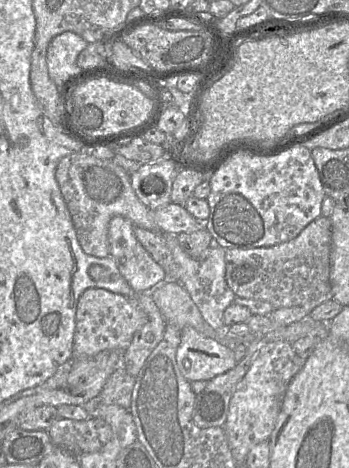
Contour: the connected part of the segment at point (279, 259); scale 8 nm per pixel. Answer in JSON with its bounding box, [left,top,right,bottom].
[225,216,332,311]

